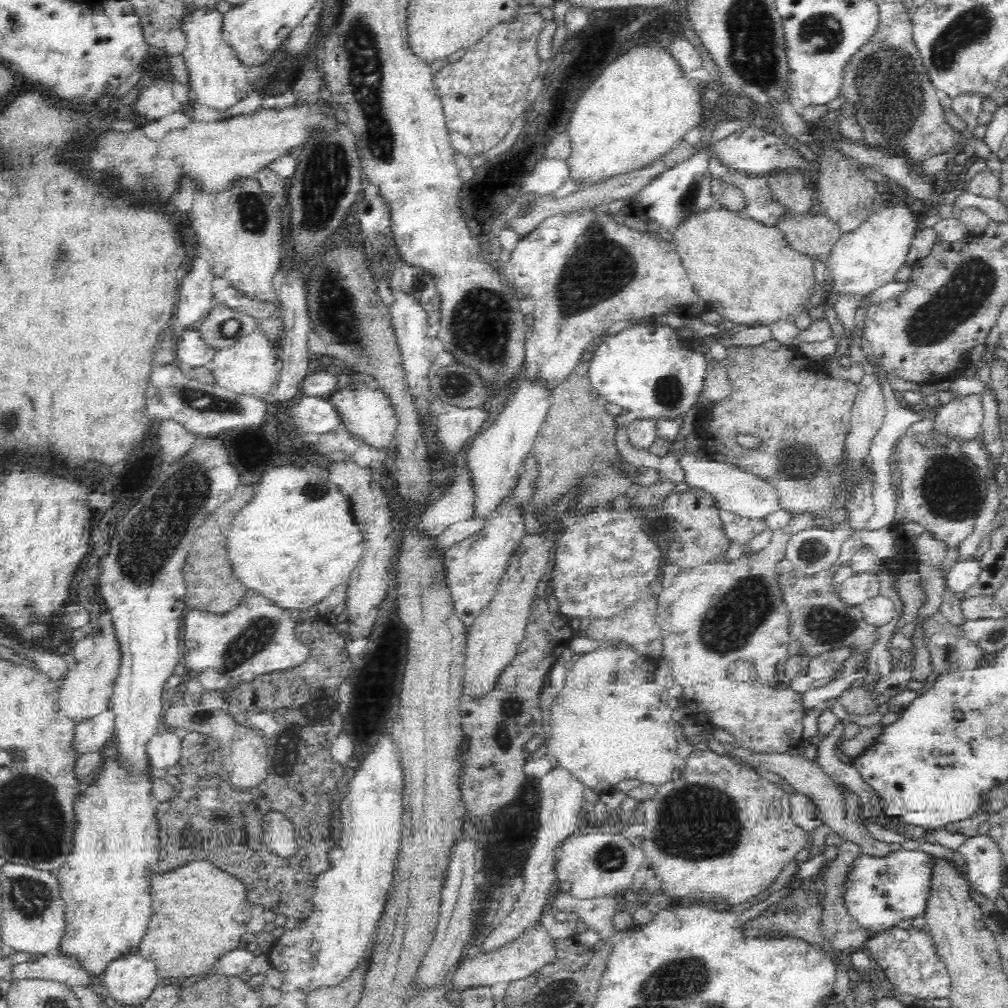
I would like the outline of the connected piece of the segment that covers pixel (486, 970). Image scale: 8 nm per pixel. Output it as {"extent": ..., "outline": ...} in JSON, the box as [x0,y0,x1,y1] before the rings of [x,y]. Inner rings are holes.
{"extent":[452,922,557,992],"outline":[[[539,922],[527,926],[518,938],[511,940],[504,946],[491,951],[479,950],[469,958],[461,961],[452,976],[452,990],[462,992],[474,985],[493,986],[497,982],[512,982],[533,976],[543,966],[548,965],[557,956],[556,943],[546,931],[546,927]]]}

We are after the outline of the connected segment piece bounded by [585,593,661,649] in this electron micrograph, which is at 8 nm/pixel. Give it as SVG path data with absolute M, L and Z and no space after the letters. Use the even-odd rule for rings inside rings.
M646 593L614 616L593 618L585 633L592 640L620 639L643 649L661 633L657 624L657 597Z

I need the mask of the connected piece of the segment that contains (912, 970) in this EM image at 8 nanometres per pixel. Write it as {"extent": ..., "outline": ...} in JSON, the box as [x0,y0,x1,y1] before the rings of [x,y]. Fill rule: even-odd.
{"extent":[864,927,951,1004],"outline":[[[894,927],[872,935],[864,949],[872,957],[875,966],[885,973],[886,980],[892,983],[904,998],[918,1004],[929,1004],[936,998],[949,998],[951,978],[947,967],[937,955],[934,943],[926,929]]]}

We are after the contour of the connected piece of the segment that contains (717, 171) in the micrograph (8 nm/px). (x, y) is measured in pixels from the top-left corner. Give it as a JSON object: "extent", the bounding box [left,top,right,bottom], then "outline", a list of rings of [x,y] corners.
{"extent":[708,159,788,227],"outline":[[[709,159],[708,168],[713,180],[723,180],[743,193],[746,209],[742,216],[764,226],[776,227],[778,219],[788,215],[788,211],[775,203],[767,177],[748,176],[722,166],[717,159]]]}

